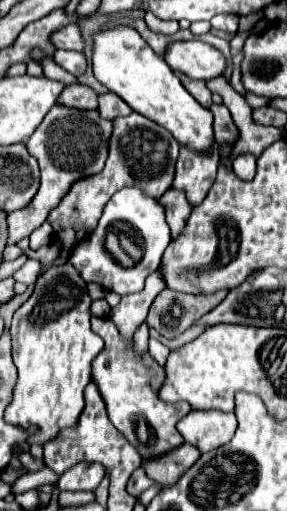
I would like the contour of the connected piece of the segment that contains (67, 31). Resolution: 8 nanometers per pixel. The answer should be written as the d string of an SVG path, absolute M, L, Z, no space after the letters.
M67 25L59 31L55 31L51 35L51 41L57 49L75 49L75 51L83 51L83 39L81 39L81 33L79 33L79 27L77 25Z

